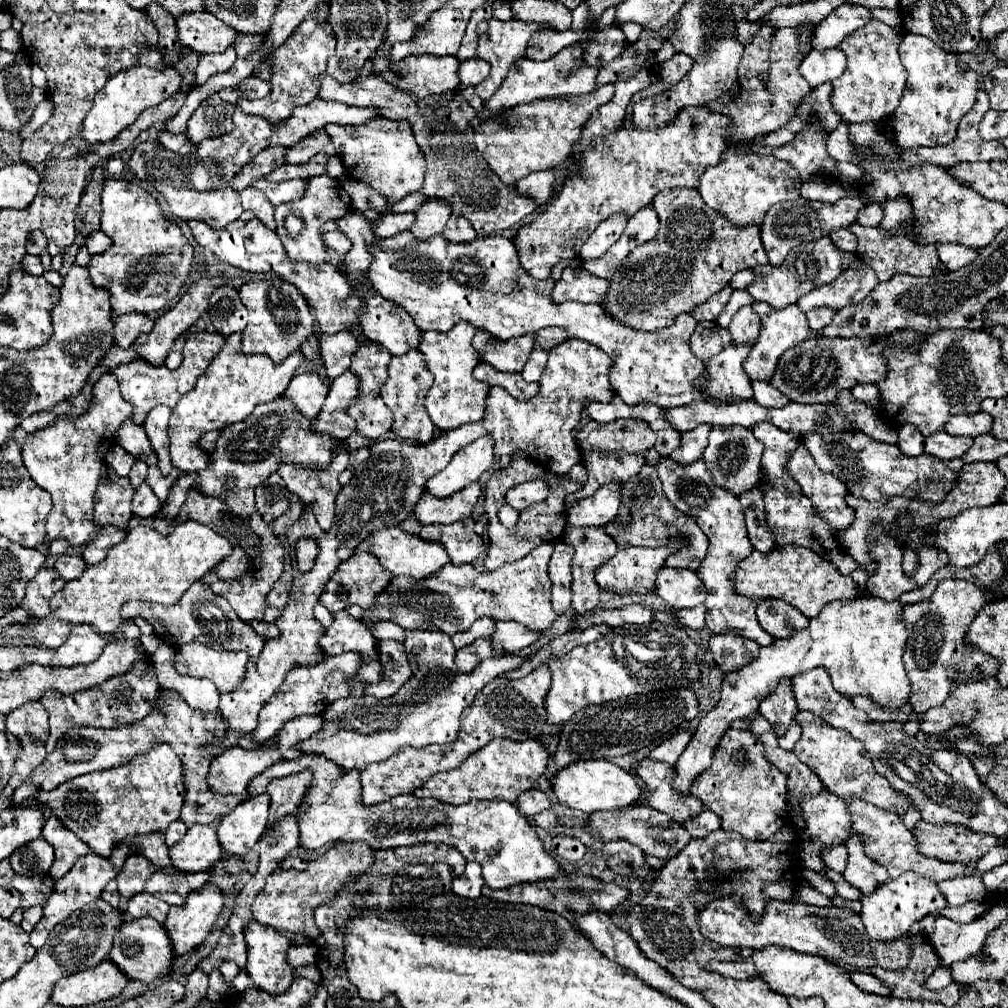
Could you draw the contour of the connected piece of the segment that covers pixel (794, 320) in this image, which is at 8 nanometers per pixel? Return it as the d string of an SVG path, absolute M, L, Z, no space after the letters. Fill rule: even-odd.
M790 305L786 309L780 309L780 311L772 311L764 321L762 321L762 337L760 341L752 347L748 358L744 361L744 371L750 375L752 381L770 381L774 371L776 371L778 359L780 355L786 351L786 349L792 349L796 345L800 345L804 339L808 339L812 333L810 333L810 327L806 323L806 315L796 307L796 305Z

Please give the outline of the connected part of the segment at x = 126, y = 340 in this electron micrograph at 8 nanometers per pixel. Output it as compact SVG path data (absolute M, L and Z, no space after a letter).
M112 313L112 321L114 321L114 345L122 349L128 349L140 333L148 333L154 325L154 321L144 313L128 315Z

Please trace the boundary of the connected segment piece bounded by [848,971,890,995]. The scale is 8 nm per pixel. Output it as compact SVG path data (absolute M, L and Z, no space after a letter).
M854 971L854 973L848 973L850 979L866 993L876 993L876 995L890 995L890 989L880 981L876 979L874 975L870 973L862 973L862 971Z

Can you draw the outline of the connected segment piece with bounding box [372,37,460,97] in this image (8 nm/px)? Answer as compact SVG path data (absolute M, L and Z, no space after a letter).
M386 37L380 53L372 55L374 59L374 71L396 85L398 89L412 91L416 97L426 97L430 93L444 93L444 91L454 91L460 81L458 81L458 65L460 61L456 57L434 57L434 55L410 55L404 61L400 61L392 71L386 71Z

